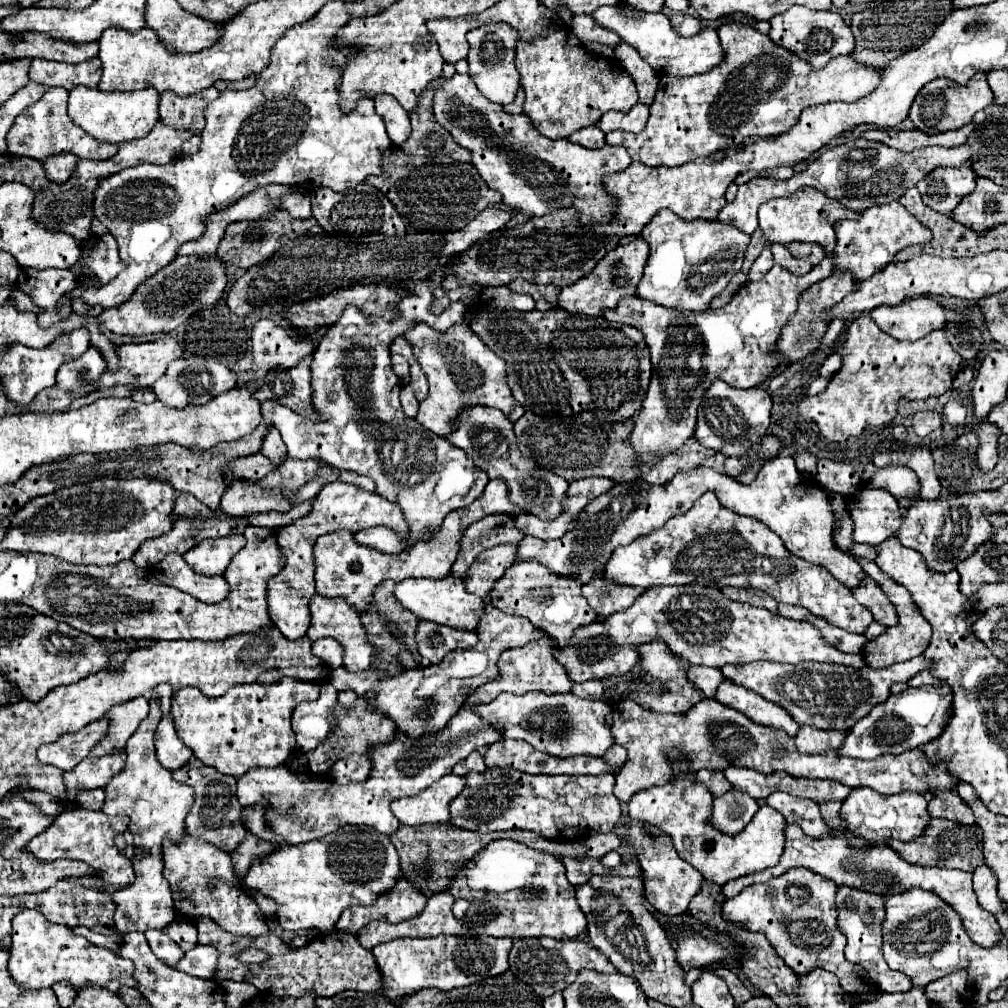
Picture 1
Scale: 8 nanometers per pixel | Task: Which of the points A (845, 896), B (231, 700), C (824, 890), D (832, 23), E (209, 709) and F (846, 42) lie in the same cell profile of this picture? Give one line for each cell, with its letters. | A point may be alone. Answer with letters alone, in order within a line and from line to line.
A
B E
C
D F

